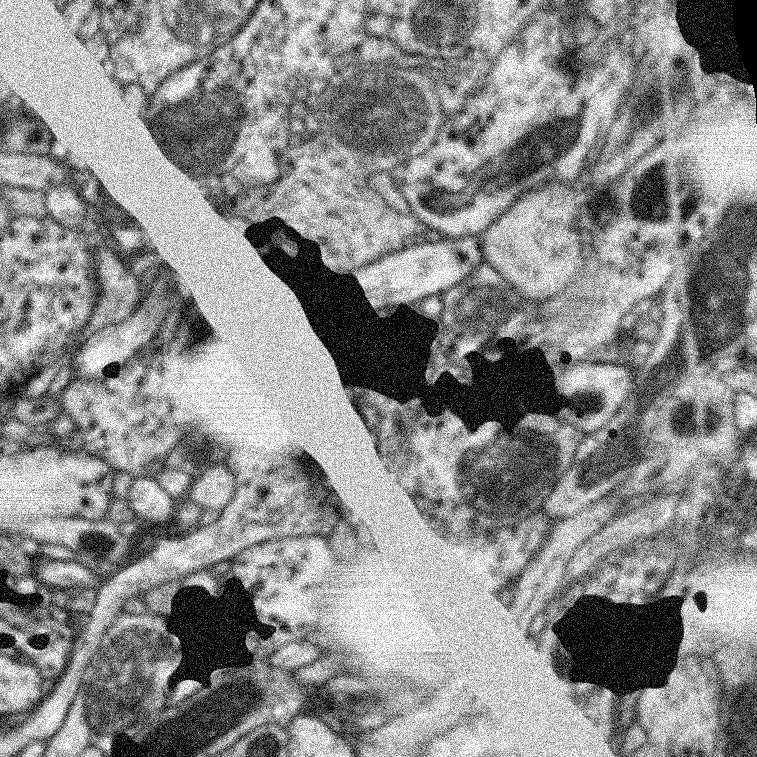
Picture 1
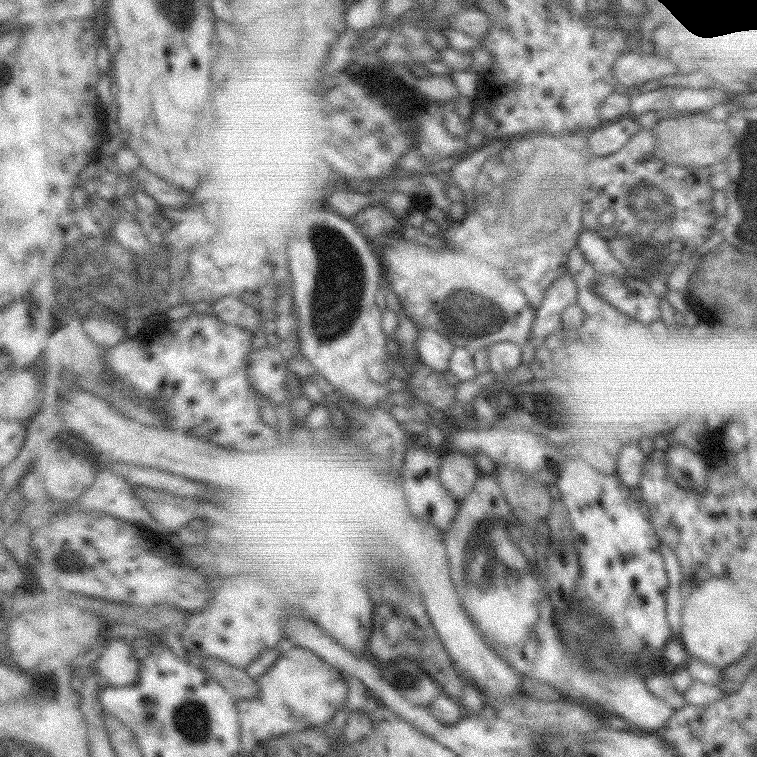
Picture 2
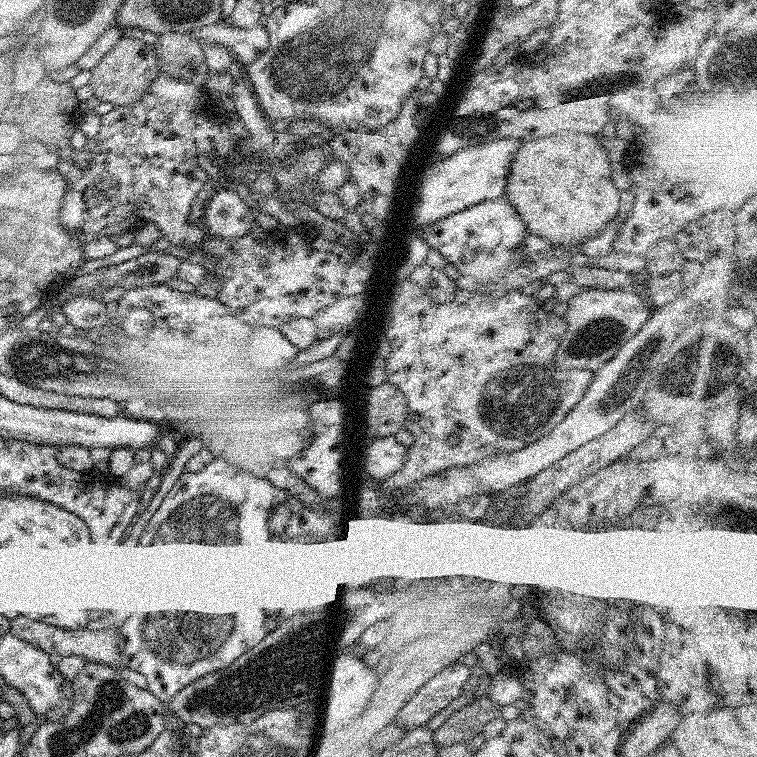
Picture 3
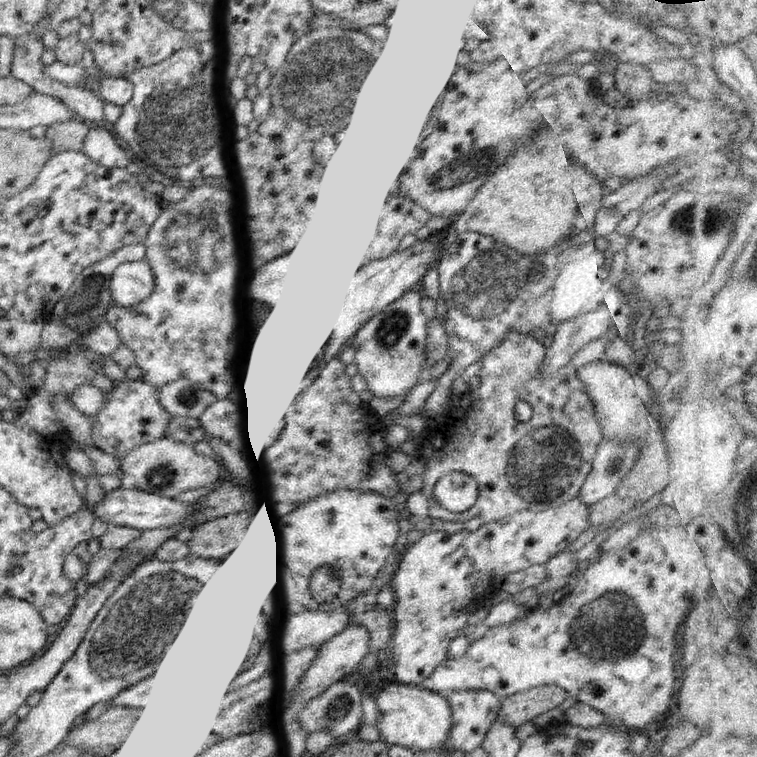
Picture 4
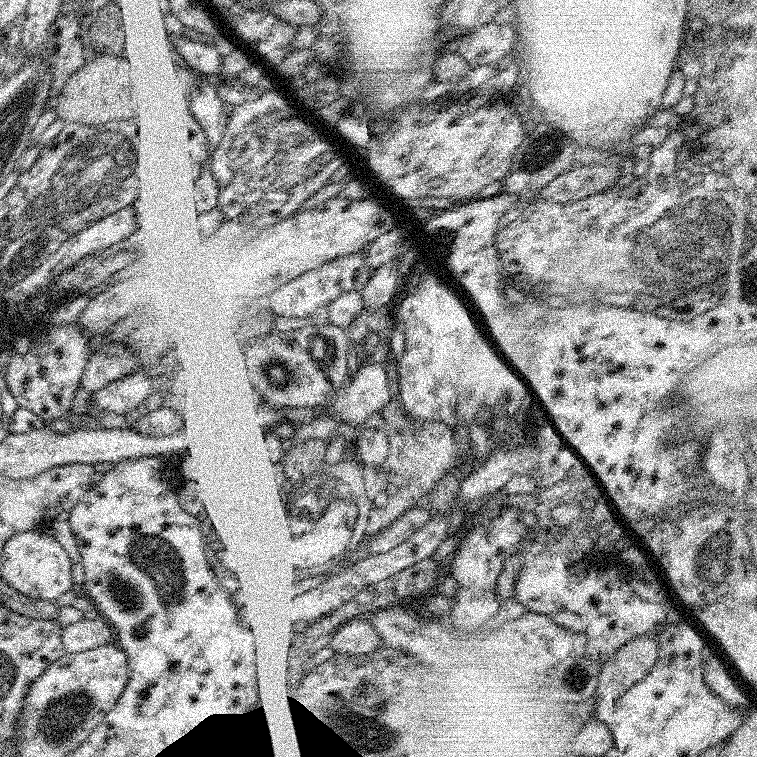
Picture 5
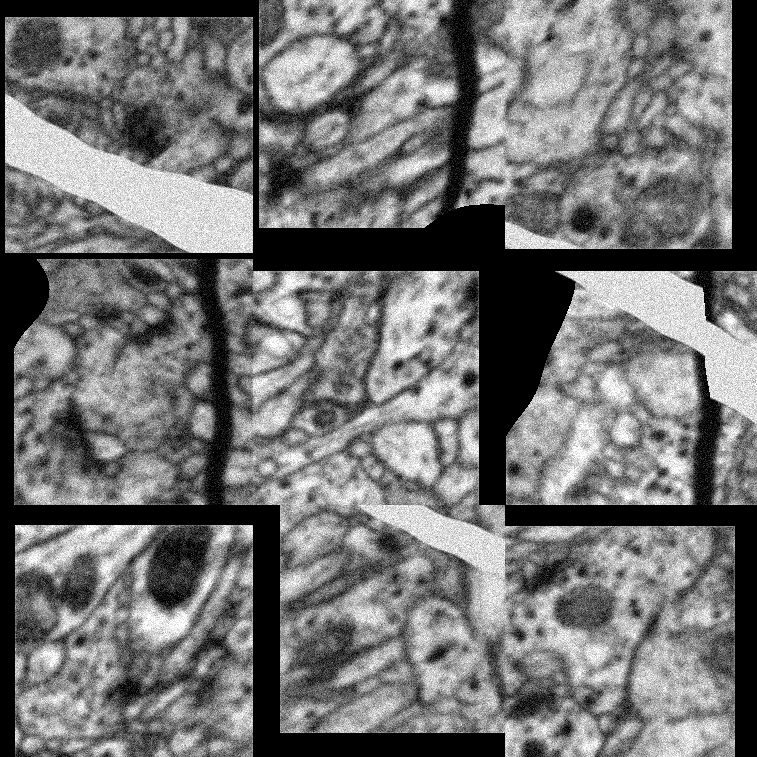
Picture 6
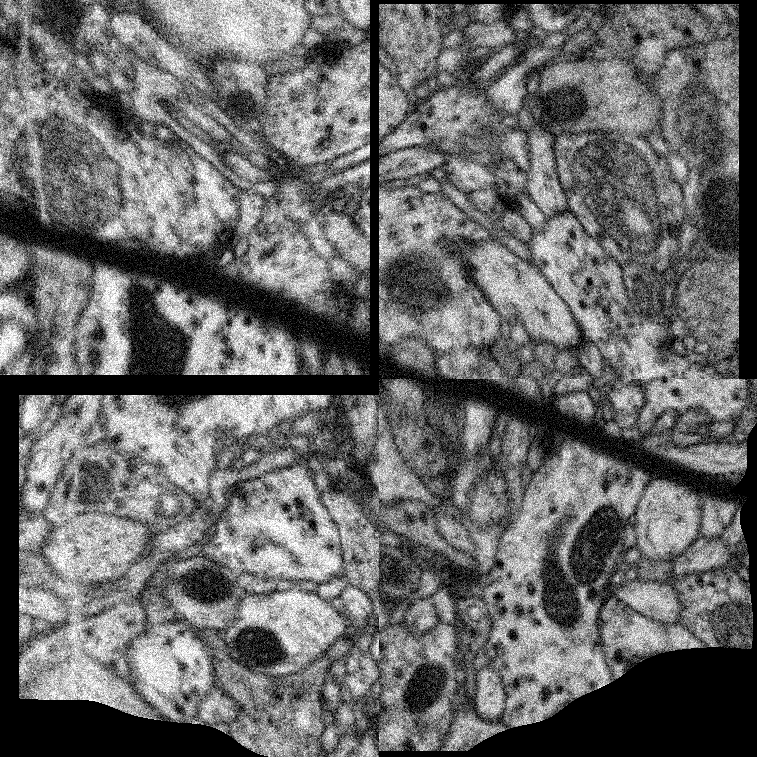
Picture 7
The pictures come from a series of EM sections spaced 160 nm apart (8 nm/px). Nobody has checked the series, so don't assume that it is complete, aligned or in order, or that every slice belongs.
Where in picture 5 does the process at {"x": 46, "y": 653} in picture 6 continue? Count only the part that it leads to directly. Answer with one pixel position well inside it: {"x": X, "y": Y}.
{"x": 387, "y": 247}

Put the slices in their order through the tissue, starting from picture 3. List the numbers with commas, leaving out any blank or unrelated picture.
3, 1, 4, 6, 2, 5, 7

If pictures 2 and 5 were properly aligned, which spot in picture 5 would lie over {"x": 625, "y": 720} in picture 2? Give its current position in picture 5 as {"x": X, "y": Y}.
{"x": 125, "y": 639}

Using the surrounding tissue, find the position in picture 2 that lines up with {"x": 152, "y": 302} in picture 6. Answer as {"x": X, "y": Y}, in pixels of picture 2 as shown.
{"x": 672, "y": 300}

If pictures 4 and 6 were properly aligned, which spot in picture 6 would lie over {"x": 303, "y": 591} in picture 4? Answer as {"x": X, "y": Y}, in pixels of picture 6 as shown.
{"x": 291, "y": 321}

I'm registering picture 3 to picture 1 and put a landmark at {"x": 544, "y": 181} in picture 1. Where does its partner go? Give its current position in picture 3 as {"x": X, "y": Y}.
{"x": 576, "y": 110}

